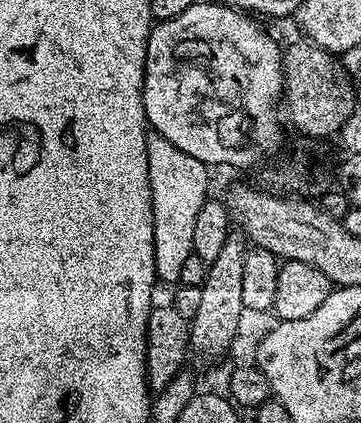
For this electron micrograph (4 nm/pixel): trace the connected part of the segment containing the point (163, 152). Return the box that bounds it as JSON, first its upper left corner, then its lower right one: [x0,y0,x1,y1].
[147,132,210,283]

